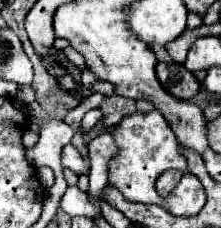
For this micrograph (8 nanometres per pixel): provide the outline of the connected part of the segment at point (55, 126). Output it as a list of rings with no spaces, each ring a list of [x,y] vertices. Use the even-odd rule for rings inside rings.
[[[38,102],[30,106],[30,114],[40,122],[44,122],[44,126],[40,130],[38,144],[26,148],[26,160],[36,168],[48,166],[54,170],[56,176],[62,176],[62,146],[66,146],[72,140],[74,130],[66,122],[48,120],[46,112],[40,108]]]

